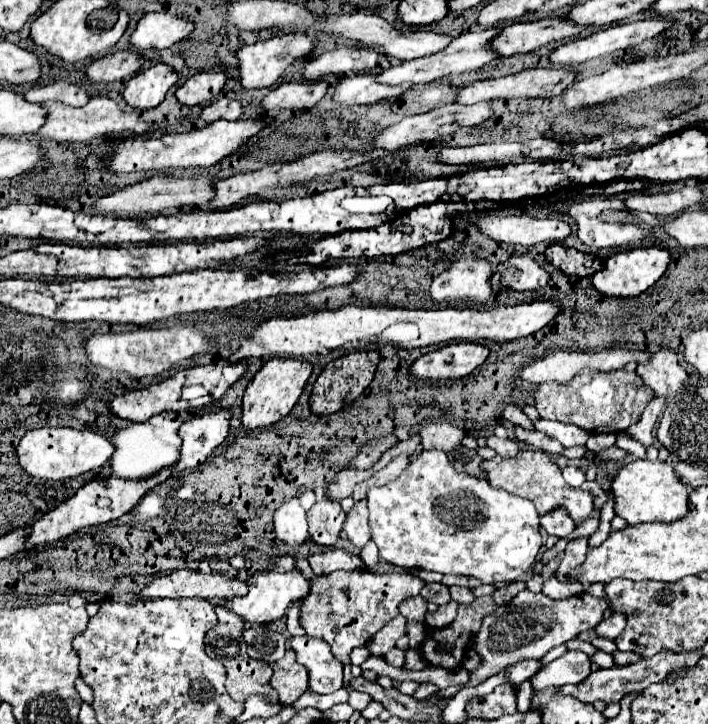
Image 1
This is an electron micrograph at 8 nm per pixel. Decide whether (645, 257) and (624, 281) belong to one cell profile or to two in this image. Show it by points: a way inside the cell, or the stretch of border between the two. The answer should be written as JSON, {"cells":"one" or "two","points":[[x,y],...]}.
{"cells":"one","points":[[639,272]]}

